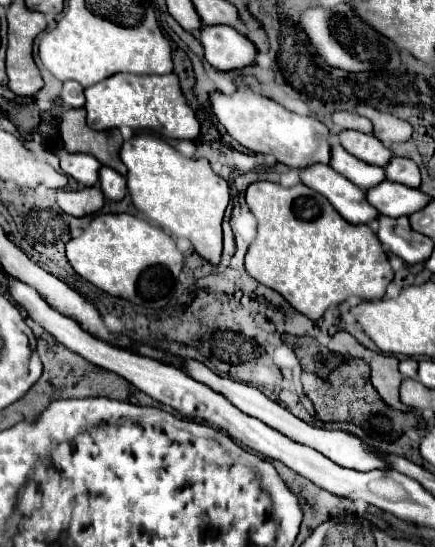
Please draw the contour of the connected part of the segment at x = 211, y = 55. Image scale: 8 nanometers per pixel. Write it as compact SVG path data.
M227 25L203 27L197 35L205 49L205 59L219 71L233 71L255 65L257 49L239 31Z

